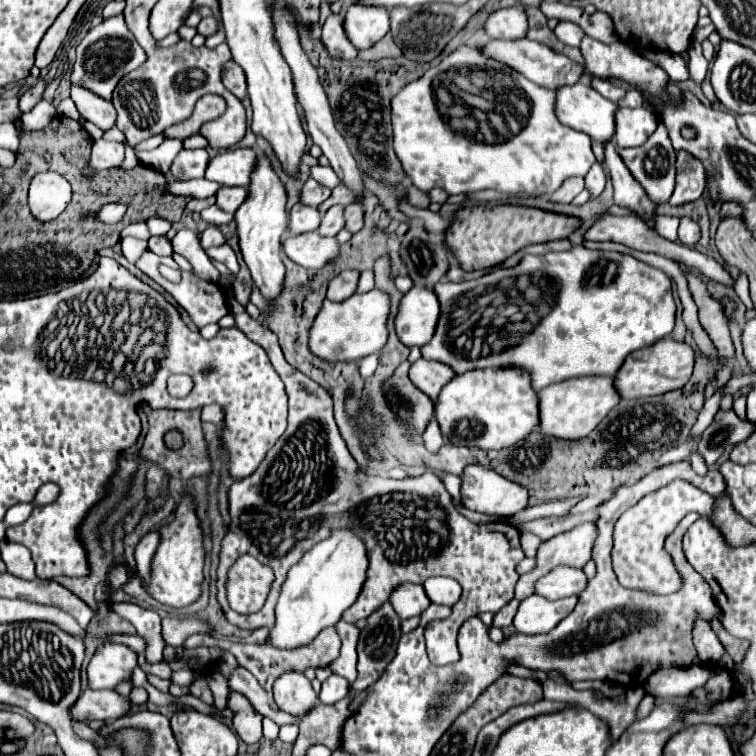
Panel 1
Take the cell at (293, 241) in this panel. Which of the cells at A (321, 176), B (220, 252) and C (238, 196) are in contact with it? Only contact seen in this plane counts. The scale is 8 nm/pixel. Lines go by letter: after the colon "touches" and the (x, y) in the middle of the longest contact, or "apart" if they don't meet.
A: apart
B: apart
C: apart

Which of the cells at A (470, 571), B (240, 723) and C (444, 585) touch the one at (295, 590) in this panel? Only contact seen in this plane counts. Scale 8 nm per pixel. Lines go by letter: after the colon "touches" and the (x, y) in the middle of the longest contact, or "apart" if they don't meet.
A: touches (306, 552)
B: apart
C: apart

